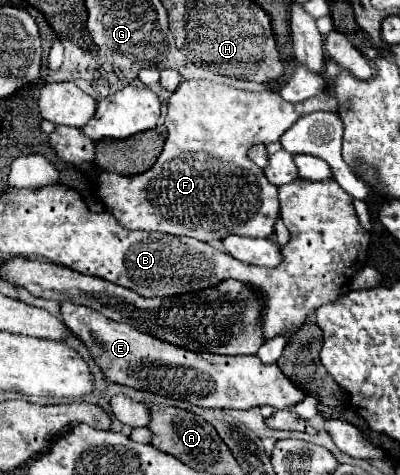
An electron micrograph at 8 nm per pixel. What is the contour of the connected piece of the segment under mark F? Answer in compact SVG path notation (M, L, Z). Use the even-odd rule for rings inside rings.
M185 80L169 98L169 112L165 120L167 140L163 152L159 154L157 162L141 174L121 176L115 172L97 170L93 140L87 138L79 128L55 126L55 132L49 134L49 144L55 150L57 158L85 174L95 198L105 206L105 212L113 214L117 222L127 230L157 230L175 236L191 236L205 242L221 240L231 234L249 238L269 238L275 232L275 218L279 214L277 186L273 186L265 178L263 170L251 162L251 158L247 156L249 148L257 142L279 140L281 134L293 126L293 122L297 122L301 116L309 112L337 112L337 108L337 100L327 92L291 104L285 102L277 92L245 92L209 80Z

